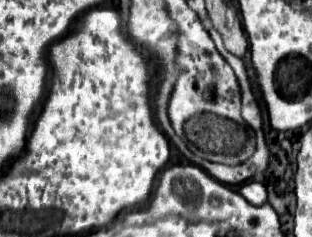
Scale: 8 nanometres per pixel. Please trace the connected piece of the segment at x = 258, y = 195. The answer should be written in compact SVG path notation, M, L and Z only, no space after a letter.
M246 182L246 184L242 184L240 186L240 190L238 190L250 204L264 204L266 202L266 188L260 184L260 182Z

